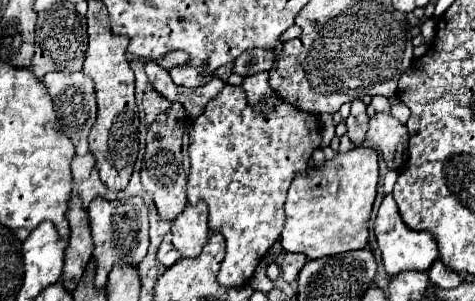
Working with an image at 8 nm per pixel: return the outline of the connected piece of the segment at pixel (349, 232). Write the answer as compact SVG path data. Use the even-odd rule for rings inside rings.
M371 147L335 153L323 166L297 173L285 201L287 223L281 233L281 247L289 253L303 253L309 259L365 249L377 181L377 151Z

